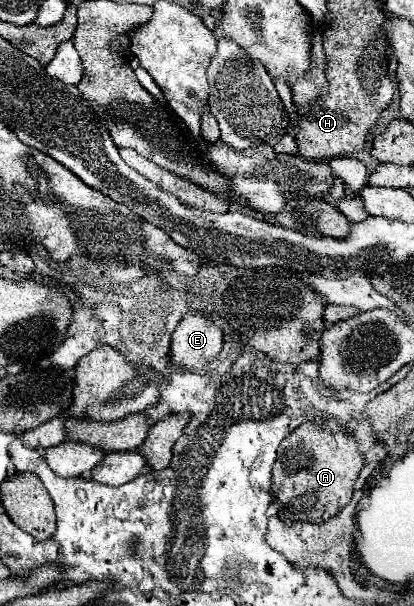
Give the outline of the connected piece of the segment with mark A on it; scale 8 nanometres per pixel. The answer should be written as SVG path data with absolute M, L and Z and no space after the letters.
M334 420L328 424L300 424L278 446L278 458L272 468L272 492L280 504L278 516L284 524L316 522L322 524L336 516L352 498L352 486L364 466L356 440Z

